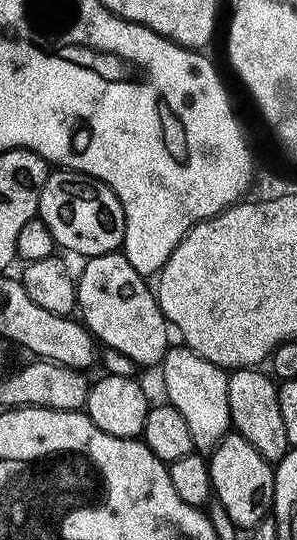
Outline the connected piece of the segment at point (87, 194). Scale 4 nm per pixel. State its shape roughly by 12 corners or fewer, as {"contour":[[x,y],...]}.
{"contour":[[51,170],[37,218],[66,253],[118,251],[116,193],[79,171]]}

